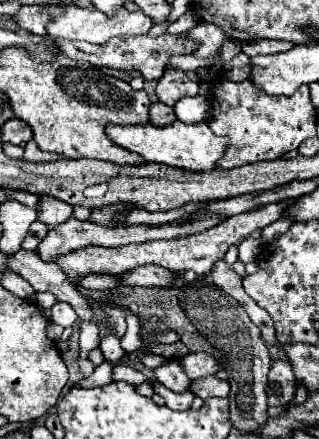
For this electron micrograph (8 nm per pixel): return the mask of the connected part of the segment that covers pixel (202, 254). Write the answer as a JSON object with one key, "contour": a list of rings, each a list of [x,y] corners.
{"contour":[[[286,201],[264,205],[264,207],[258,207],[254,211],[228,217],[222,223],[218,223],[218,225],[202,231],[202,233],[194,233],[194,235],[180,237],[180,239],[168,239],[168,241],[158,239],[158,241],[146,241],[146,243],[136,243],[136,245],[124,245],[124,247],[82,247],[78,251],[70,251],[66,255],[60,255],[56,259],[56,265],[62,267],[62,271],[66,273],[66,279],[70,279],[70,283],[76,289],[78,289],[78,281],[90,273],[122,275],[122,273],[132,271],[134,267],[140,267],[146,263],[162,265],[162,267],[172,269],[172,271],[194,271],[196,275],[204,275],[212,269],[212,265],[216,261],[220,261],[224,257],[224,253],[228,251],[230,245],[238,245],[250,233],[260,231],[262,227],[276,221],[284,209],[286,209]]]}

